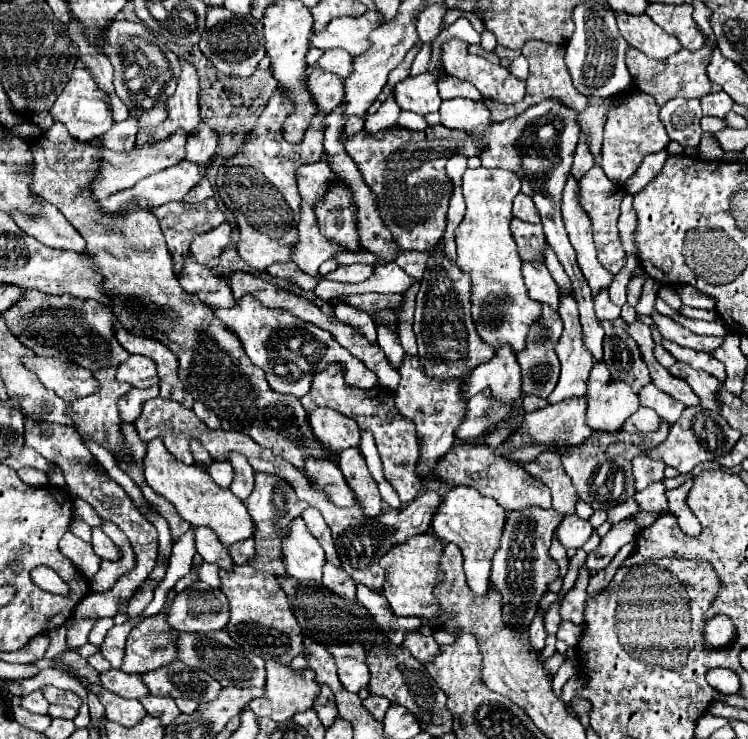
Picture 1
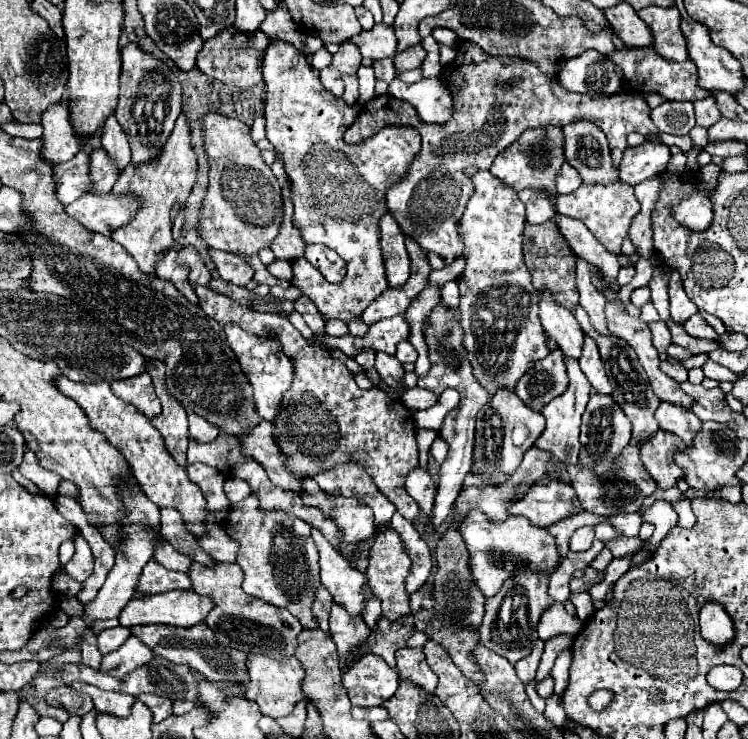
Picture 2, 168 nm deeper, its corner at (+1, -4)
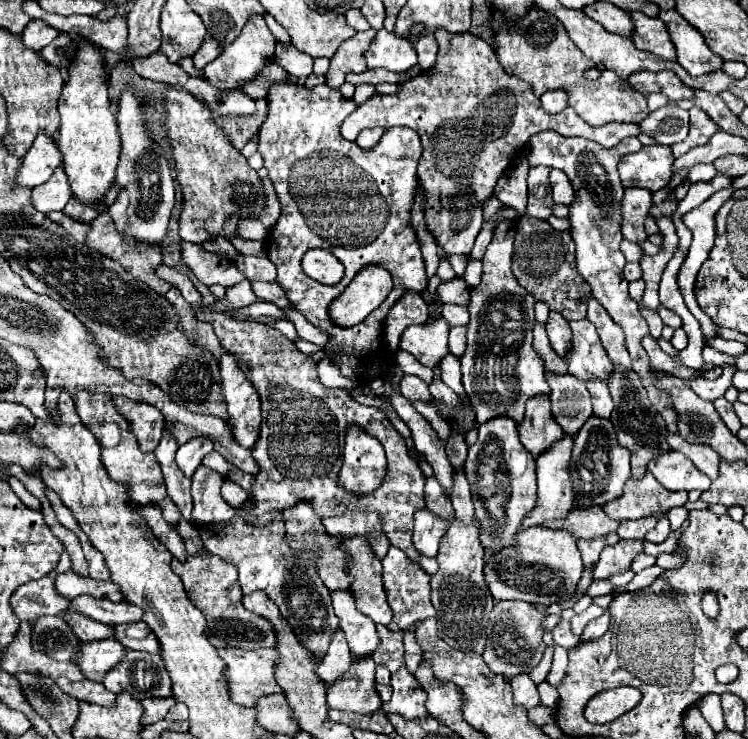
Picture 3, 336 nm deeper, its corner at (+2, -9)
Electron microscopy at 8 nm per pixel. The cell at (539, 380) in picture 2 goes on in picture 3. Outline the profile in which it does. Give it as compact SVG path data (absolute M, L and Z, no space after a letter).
M539 396L539 400L527 402L523 424L519 424L519 436L523 440L523 446L533 456L539 456L563 436L563 430L559 424L555 424L555 416L551 416L549 396Z

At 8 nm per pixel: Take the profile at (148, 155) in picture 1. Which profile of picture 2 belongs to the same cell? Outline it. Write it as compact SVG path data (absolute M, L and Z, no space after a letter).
M80 151L70 161L58 163L52 169L56 183L56 197L62 205L68 205L88 191L88 159L90 155Z

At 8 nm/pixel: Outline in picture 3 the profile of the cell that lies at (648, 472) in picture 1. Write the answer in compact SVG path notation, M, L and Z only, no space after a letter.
M667 450L659 454L655 460L651 460L649 472L667 490L689 492L689 490L707 490L711 486L711 480L707 480L707 476L703 476L703 472L699 472L695 464L687 460L687 456L675 450Z

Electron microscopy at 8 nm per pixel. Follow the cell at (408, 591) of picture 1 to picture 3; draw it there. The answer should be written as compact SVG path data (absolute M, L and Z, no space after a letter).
M355 536L343 542L343 548L351 554L351 574L355 576L355 580L351 582L351 590L357 598L357 608L367 614L373 622L389 626L391 618L393 618L393 610L387 604L387 594L385 594L385 586L383 586L383 566L381 560L375 556L375 552L371 552L371 544L367 544L367 540L363 540L363 536Z

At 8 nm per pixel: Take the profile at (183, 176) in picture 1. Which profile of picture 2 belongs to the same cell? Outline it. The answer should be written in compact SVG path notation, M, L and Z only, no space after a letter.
M84 195L82 199L76 199L74 203L66 205L64 211L72 219L76 219L84 229L108 235L112 227L122 227L124 223L128 223L128 219L132 219L136 203L132 203L130 195Z

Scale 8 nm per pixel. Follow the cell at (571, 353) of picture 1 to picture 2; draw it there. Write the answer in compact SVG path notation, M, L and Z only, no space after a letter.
M566 357L566 369L568 369L568 379L570 379L570 385L568 385L568 391L564 395L560 395L560 399L554 399L552 403L548 403L544 409L542 409L542 415L546 419L546 429L544 433L540 435L540 439L536 441L536 447L542 449L542 451L548 451L550 453L550 459L548 459L548 465L546 465L546 477L552 479L552 481L558 481L560 479L560 469L558 469L558 463L560 465L576 465L578 463L578 449L580 449L580 443L578 443L578 435L580 435L580 417L584 413L584 407L590 399L590 383L588 379L584 379L584 373L580 371L578 367L578 361L576 359L568 359Z

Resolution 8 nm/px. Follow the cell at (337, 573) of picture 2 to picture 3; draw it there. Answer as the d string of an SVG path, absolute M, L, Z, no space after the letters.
M351 590L331 592L335 616L339 616L339 626L345 632L353 658L369 656L379 646L379 636L375 630L375 622L369 616L363 616L355 608L355 596Z

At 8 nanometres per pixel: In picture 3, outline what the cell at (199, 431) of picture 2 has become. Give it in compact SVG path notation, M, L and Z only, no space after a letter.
M195 436L195 440L187 440L187 444L181 444L177 450L177 464L183 470L185 476L193 476L193 472L197 470L197 466L201 464L203 456L209 454L213 450L211 440L207 440L207 436Z

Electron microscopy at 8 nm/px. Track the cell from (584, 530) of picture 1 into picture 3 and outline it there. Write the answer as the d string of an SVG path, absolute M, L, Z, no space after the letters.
M607 534L607 536L601 536L599 540L579 540L579 552L583 556L583 564L585 566L595 564L599 560L599 554L605 548L605 544L615 544L617 540L619 540L617 534Z

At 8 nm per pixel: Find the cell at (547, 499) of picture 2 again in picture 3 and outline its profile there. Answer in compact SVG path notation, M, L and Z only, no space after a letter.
M571 508L571 512L563 520L555 520L555 524L543 524L543 528L565 530L575 538L599 538L609 532L615 532L619 526L617 520L611 520L603 508Z

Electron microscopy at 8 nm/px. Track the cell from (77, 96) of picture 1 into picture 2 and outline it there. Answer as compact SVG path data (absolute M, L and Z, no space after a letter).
M68 103L50 105L42 113L42 159L56 165L72 159L84 149L84 143L72 135L72 123L68 119Z

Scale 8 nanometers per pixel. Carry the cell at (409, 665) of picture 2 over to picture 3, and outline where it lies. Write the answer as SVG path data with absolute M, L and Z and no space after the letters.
M405 664L403 668L399 668L399 672L391 676L391 686L393 686L393 696L389 702L381 706L383 712L387 714L397 712L405 718L421 718L427 714L427 708L425 708L427 694L423 692L423 688L419 688L419 682L407 670Z

